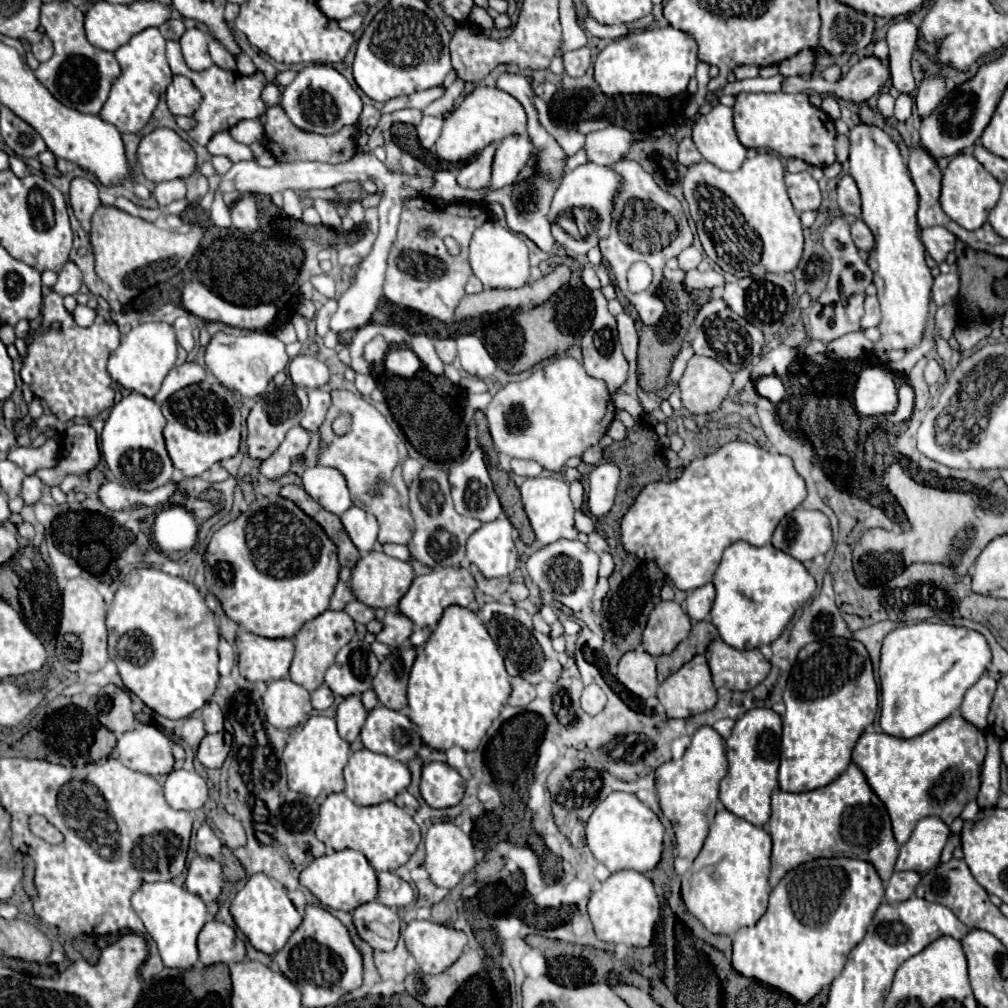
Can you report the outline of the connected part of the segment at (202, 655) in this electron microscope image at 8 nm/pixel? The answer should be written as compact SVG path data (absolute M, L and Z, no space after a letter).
M138 567L138 569L132 569L120 583L116 595L114 595L114 601L108 609L108 653L110 653L110 659L116 663L118 671L120 671L120 677L122 677L122 683L126 689L130 689L138 699L142 699L142 703L146 707L150 707L154 713L166 717L166 719L184 719L188 715L192 715L196 709L200 709L204 703L210 701L210 697L214 695L216 691L216 685L218 685L218 627L216 627L216 621L214 621L214 613L208 609L208 605L204 603L204 597L200 595L200 591L180 579L180 577L172 577L160 569L154 569L154 567Z

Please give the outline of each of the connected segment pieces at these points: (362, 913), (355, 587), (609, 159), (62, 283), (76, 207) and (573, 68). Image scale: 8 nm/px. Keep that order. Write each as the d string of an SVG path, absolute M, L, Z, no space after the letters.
M370 901L354 909L354 927L374 951L392 951L400 935L400 919L394 907L386 907L380 901Z
M370 551L370 553L364 553L360 557L360 561L356 563L356 567L352 569L352 579L350 579L350 591L352 595L372 607L372 609L394 609L400 601L400 597L408 591L408 585L412 583L412 577L414 577L414 571L408 563L400 561L400 559L394 559L394 557L388 557L384 553L376 553L376 551Z
M610 125L600 131L592 131L586 137L588 141L588 159L596 165L614 165L616 161L624 159L632 145L632 133L624 127Z
M68 261L62 269L62 273L58 275L58 283L54 285L54 291L62 297L76 295L80 291L80 285L82 285L82 273L72 261Z
M86 177L72 179L72 185L70 185L70 205L72 205L74 217L80 223L90 221L92 215L94 215L94 211L100 205L96 185L90 179L86 179Z
M588 47L567 52L563 56L563 66L570 77L582 77L590 67L590 63L592 63L592 55Z

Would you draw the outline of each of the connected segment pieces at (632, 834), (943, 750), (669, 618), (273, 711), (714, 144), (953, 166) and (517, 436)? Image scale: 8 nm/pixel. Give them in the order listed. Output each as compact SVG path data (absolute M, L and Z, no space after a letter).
M622 791L610 793L594 809L594 813L586 823L586 843L592 855L600 863L604 863L612 873L622 869L646 873L654 869L660 861L662 837L664 837L664 825L652 813L652 809L648 809L642 801L638 801L636 795Z
M960 715L944 719L934 729L914 739L896 739L886 733L864 733L852 753L852 761L860 767L868 785L884 803L898 845L908 841L920 819L934 815L950 825L964 805L976 799L984 757L984 735Z
M660 601L648 617L642 647L652 657L668 655L690 633L690 617L676 601Z
M290 679L270 681L264 693L264 711L268 723L278 729L290 729L308 719L306 703L310 701L310 693L292 683Z
M714 105L692 129L692 139L702 157L718 169L736 171L746 161L746 147L736 137L730 107Z
M958 153L942 173L942 191L940 191L940 205L944 213L962 225L968 231L980 229L990 213L990 209L1000 199L1000 183L972 157L966 153Z
M560 357L528 379L508 383L486 409L494 447L516 459L534 459L546 471L560 471L570 457L596 445L614 419L614 403L604 381L590 377L572 357Z

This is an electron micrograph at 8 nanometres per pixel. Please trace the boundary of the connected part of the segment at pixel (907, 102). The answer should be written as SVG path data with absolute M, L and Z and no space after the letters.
M900 95L896 99L896 107L894 107L894 117L898 121L906 121L912 115L912 97L910 95Z

